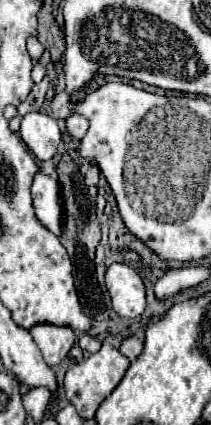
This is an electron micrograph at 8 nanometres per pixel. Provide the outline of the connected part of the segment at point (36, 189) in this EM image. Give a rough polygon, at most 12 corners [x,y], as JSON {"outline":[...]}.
{"outline":[[45,173],[33,181],[37,219],[61,235],[59,183]]}

